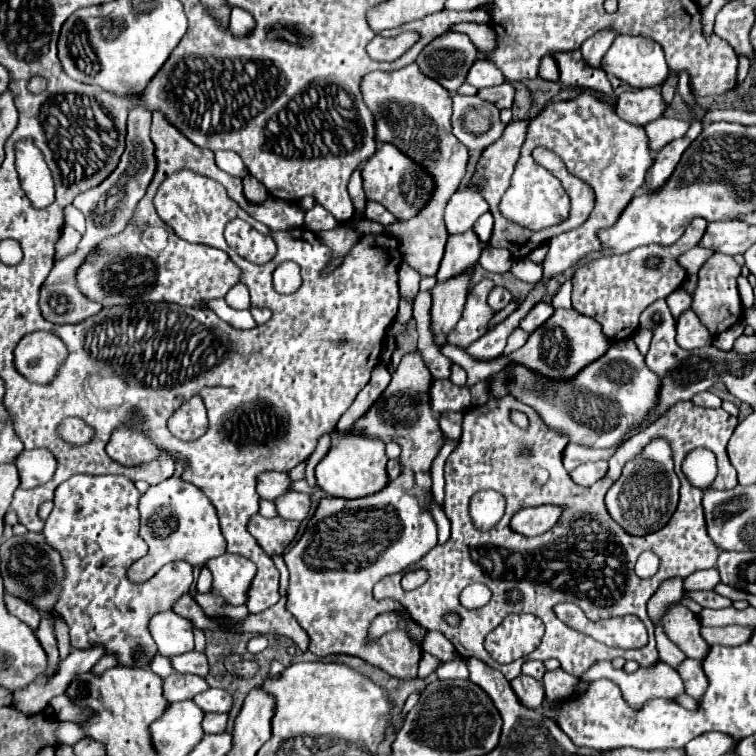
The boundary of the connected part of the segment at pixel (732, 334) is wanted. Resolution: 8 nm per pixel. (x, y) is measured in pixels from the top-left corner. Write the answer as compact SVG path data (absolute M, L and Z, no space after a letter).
M742 320L742 322L738 322L738 324L734 324L734 328L730 328L730 330L722 332L720 336L716 336L714 346L716 346L716 348L722 348L724 352L730 352L730 350L732 350L734 340L736 340L736 338L742 334L744 326L746 326L746 322L744 322L744 320Z

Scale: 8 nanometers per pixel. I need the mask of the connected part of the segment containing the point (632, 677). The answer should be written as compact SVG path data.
M598 662L582 676L582 680L586 682L594 682L594 678L612 680L634 710L656 698L678 700L678 696L686 692L680 674L674 668L668 668L668 664L664 662L656 662L652 668L638 668L632 674L614 670L610 662Z

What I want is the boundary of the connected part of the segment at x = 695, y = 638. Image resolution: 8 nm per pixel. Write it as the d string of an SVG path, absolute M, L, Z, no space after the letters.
M682 604L668 606L668 610L660 618L660 624L666 636L686 654L686 658L692 658L692 660L706 658L706 652L710 646L700 636L698 616L694 616L686 606Z

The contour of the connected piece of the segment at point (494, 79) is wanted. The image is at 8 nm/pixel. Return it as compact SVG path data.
M478 60L472 64L466 82L476 86L476 88L486 88L486 86L498 86L502 84L506 78L502 76L502 72L488 60Z

